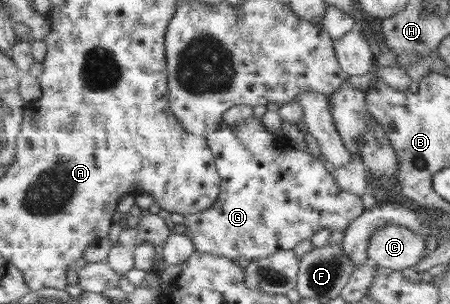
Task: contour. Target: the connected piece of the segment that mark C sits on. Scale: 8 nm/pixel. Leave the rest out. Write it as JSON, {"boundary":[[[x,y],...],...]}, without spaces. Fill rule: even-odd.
{"boundary":[[[386,225],[374,231],[367,254],[379,267],[402,271],[420,264],[426,251],[426,236],[401,225]]]}

